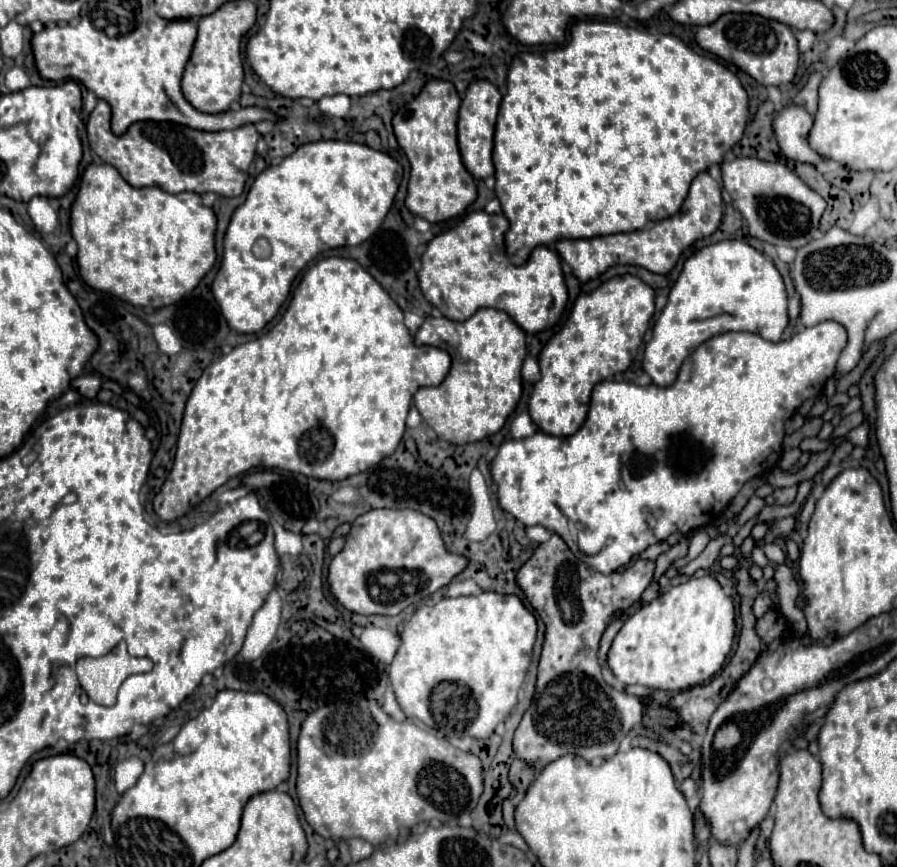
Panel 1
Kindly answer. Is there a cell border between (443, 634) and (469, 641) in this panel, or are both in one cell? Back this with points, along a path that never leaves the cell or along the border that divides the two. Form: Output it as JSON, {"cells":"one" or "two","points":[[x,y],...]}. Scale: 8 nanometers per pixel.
{"cells":"one","points":[[456,640]]}

